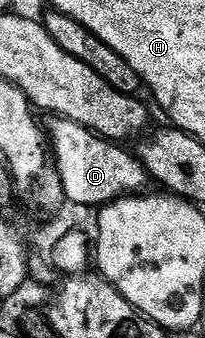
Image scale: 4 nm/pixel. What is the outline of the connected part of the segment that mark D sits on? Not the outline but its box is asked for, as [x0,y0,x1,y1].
[44,116,148,207]

